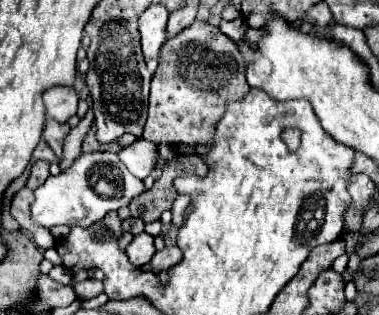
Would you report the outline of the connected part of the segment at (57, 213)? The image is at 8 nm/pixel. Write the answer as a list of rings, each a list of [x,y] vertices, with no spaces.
[[[91,152],[81,154],[75,162],[61,174],[49,176],[43,186],[35,190],[35,202],[31,204],[31,220],[43,228],[57,224],[67,226],[91,226],[101,220],[109,210],[119,210],[127,206],[133,196],[145,190],[143,180],[135,178],[111,152]]]

